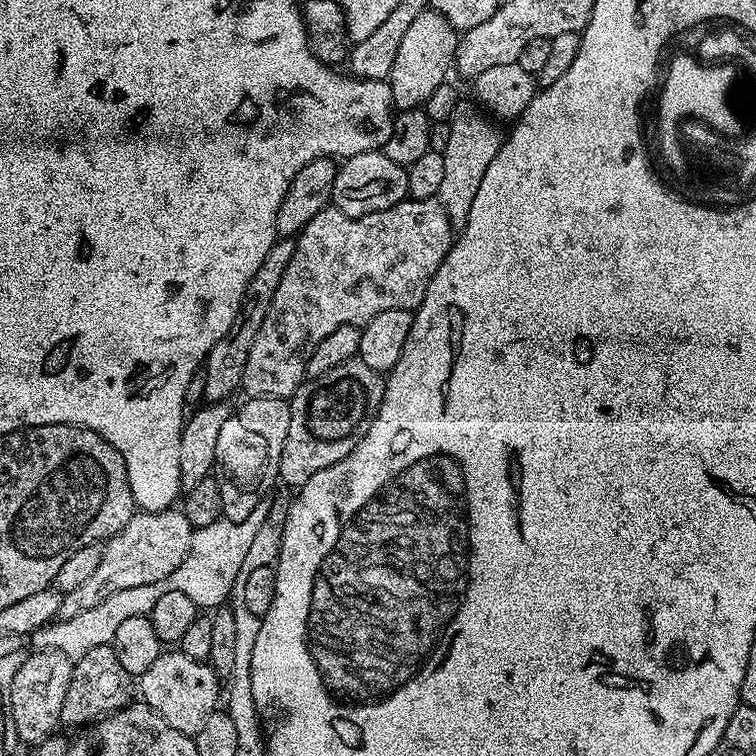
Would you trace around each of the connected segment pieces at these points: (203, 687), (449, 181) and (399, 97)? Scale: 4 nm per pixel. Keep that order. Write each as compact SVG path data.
M164 650L158 658L154 658L154 662L142 675L138 678L138 696L145 704L155 710L160 717L170 726L174 726L174 730L178 730L182 734L195 737L198 730L202 730L202 726L206 723L206 718L210 718L212 712L217 711L219 702L222 700L222 680L216 675L215 668L211 663L203 660L195 660L186 654L182 654L179 650Z
M462 116L451 121L450 142L443 153L446 170L438 197L453 230L466 226L466 218L470 218L470 206L474 202L474 194L478 194L478 186L482 183L490 162L494 162L494 154L498 154L502 143L501 133L496 133L494 125L487 124L480 116Z
M425 10L414 18L398 45L398 55L394 58L394 66L390 66L388 85L392 91L392 102L397 109L419 108L449 79L456 59L456 48L460 44L458 30L442 18L440 12Z

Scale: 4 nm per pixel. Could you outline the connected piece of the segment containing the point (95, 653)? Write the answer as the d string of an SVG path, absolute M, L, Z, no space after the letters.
M94 646L94 650L86 650L82 658L72 665L70 690L66 690L66 699L62 702L61 725L87 726L95 724L109 712L117 712L130 703L134 696L134 678L126 670L122 670L122 662L118 662L118 654L110 646Z

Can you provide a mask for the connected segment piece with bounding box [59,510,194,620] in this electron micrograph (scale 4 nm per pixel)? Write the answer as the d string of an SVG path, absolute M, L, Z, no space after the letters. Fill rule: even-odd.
M183 510L137 511L130 518L130 522L126 522L126 526L118 530L118 534L103 541L102 562L98 562L89 580L64 593L59 619L74 618L74 614L82 614L82 610L91 610L98 606L98 602L106 602L110 594L118 594L118 590L130 590L130 586L150 586L162 582L170 574L174 574L178 566L182 566L190 550L193 531L193 526Z

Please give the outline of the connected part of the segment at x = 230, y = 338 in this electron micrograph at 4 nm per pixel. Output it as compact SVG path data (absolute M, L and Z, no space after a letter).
M277 239L270 254L266 254L262 266L258 266L254 278L250 278L250 286L246 286L246 294L238 306L238 314L234 318L230 330L226 330L226 334L222 334L222 338L218 338L218 342L214 342L214 350L210 350L210 354L203 362L202 371L206 374L205 401L227 401L229 399L227 396L234 395L236 388L238 392L243 385L246 362L250 358L250 346L254 346L254 338L258 338L258 330L262 330L266 310L270 310L270 302L278 290L278 285L282 282L282 274L286 274L286 266L290 266L290 258L294 258L295 249L295 239Z

